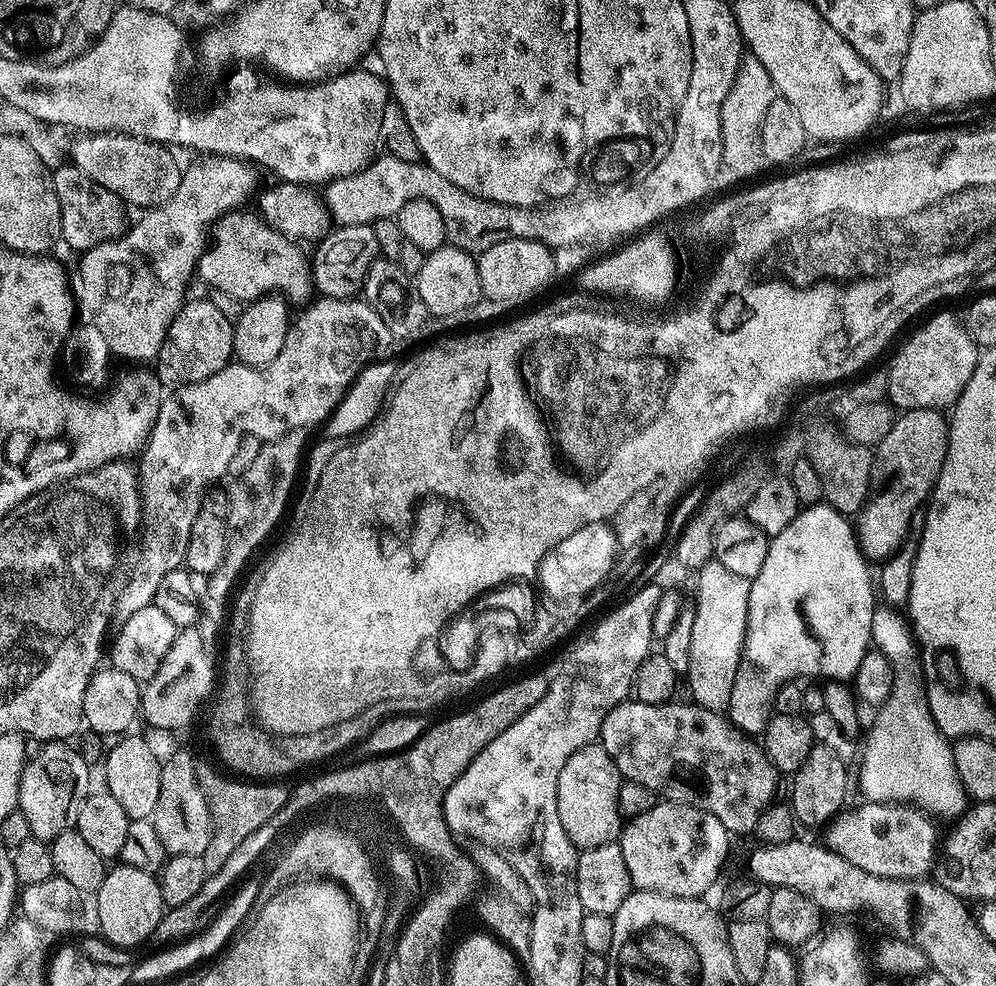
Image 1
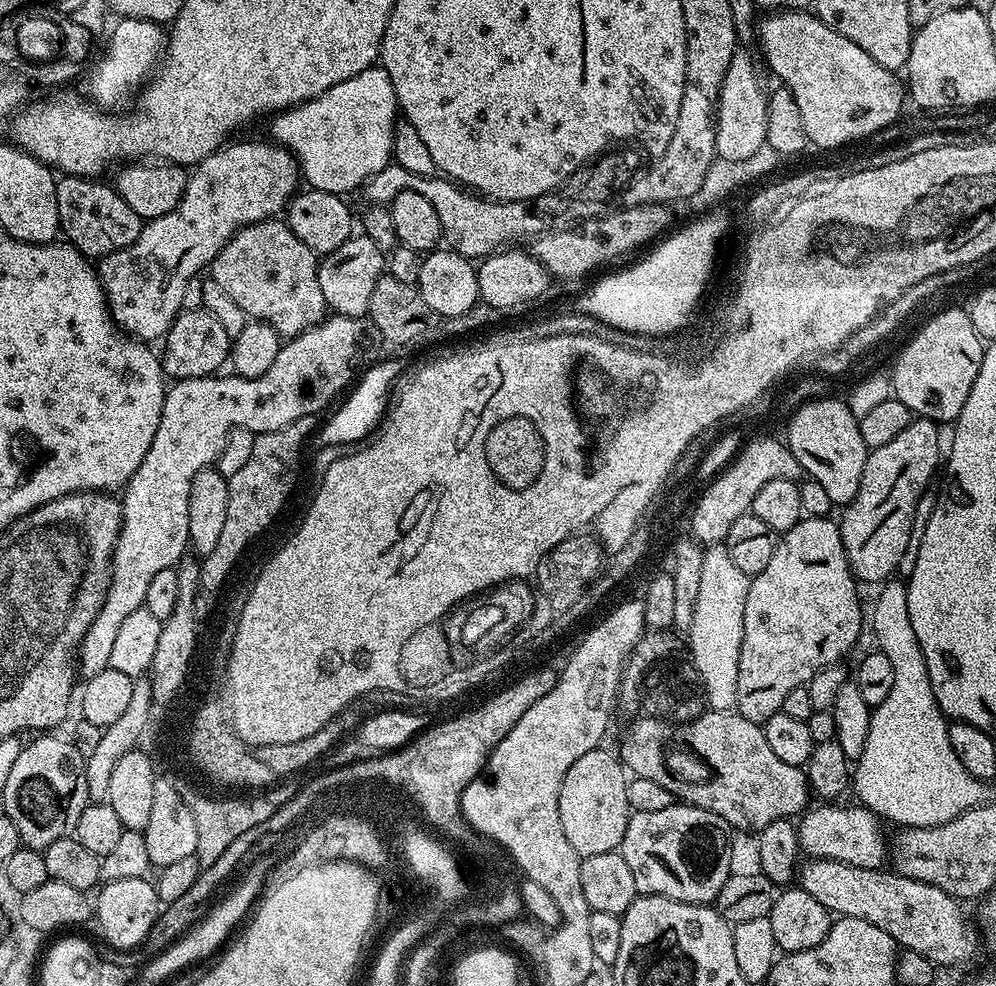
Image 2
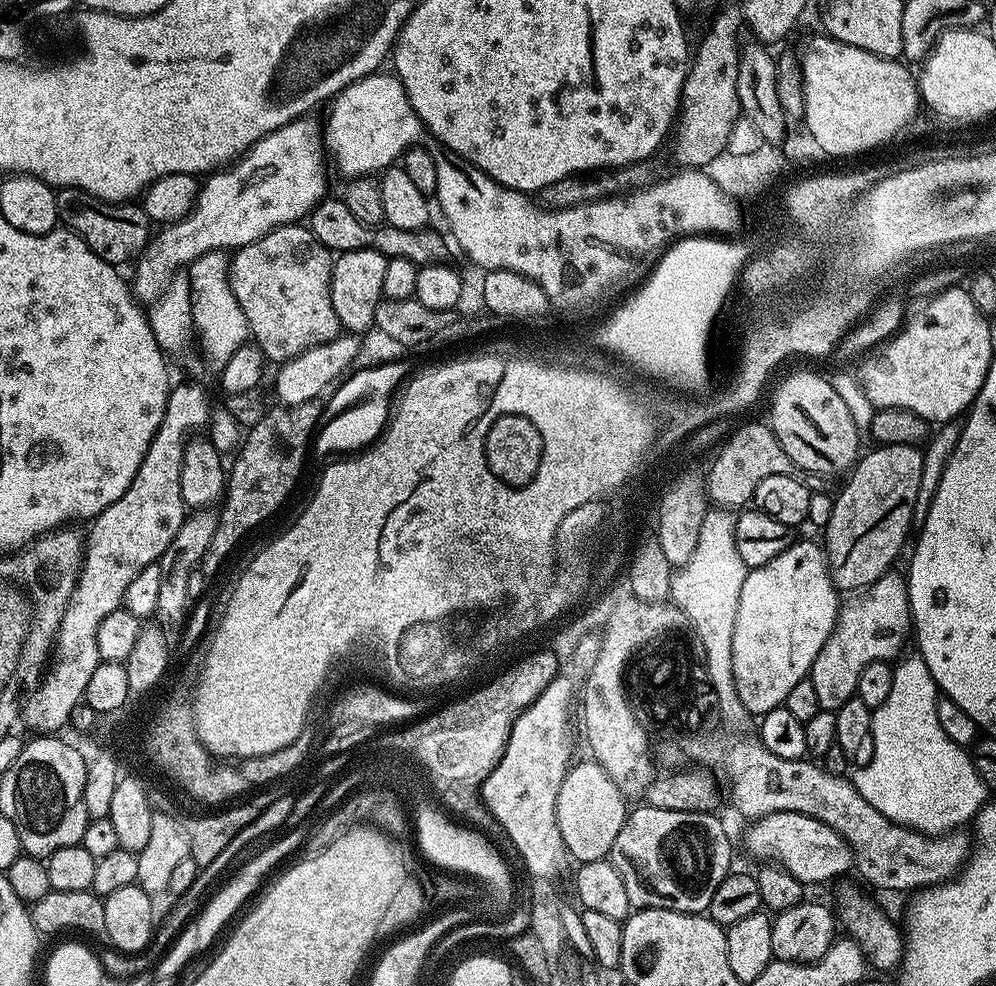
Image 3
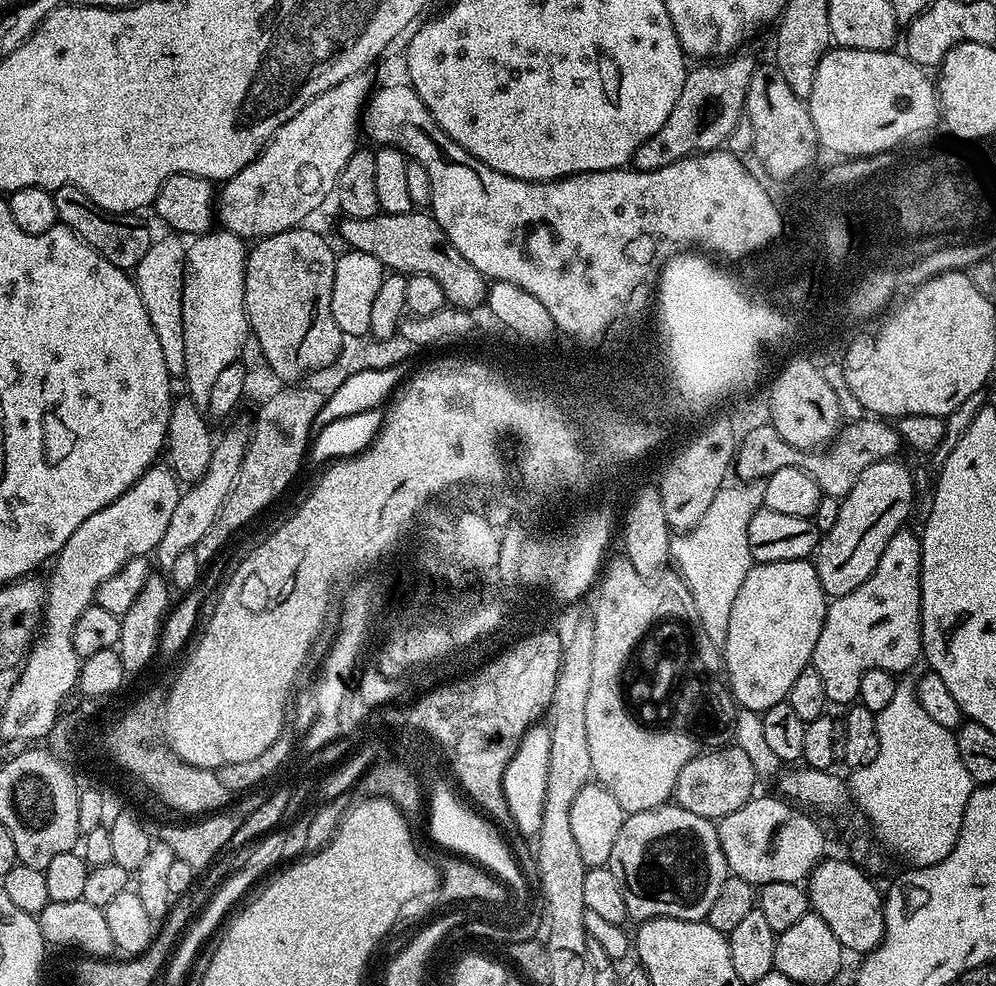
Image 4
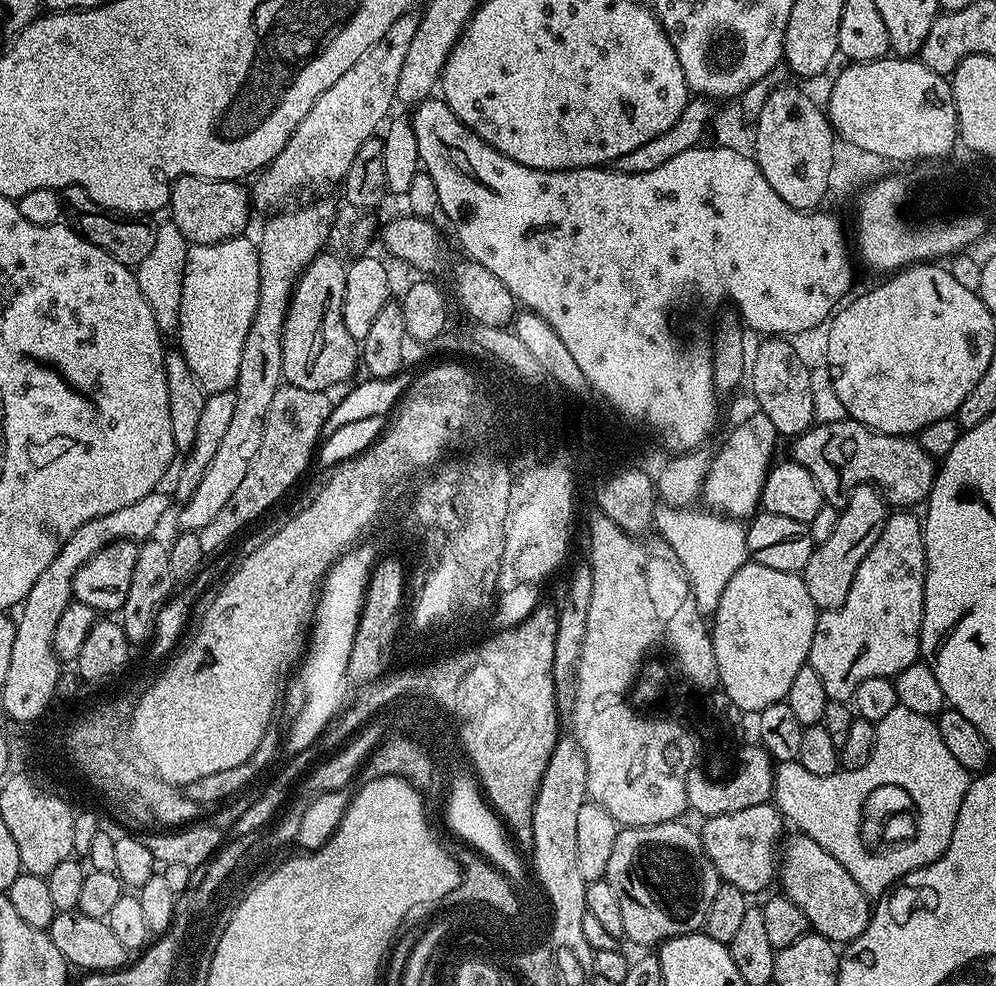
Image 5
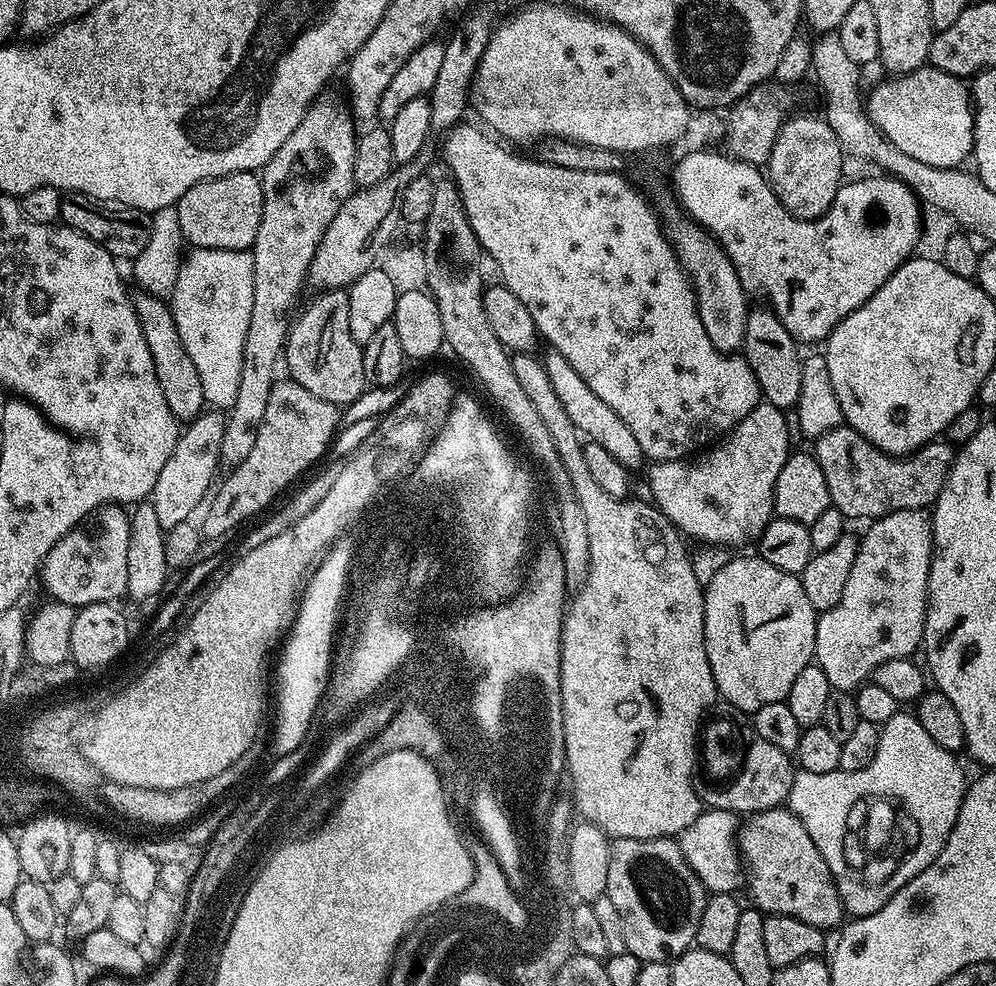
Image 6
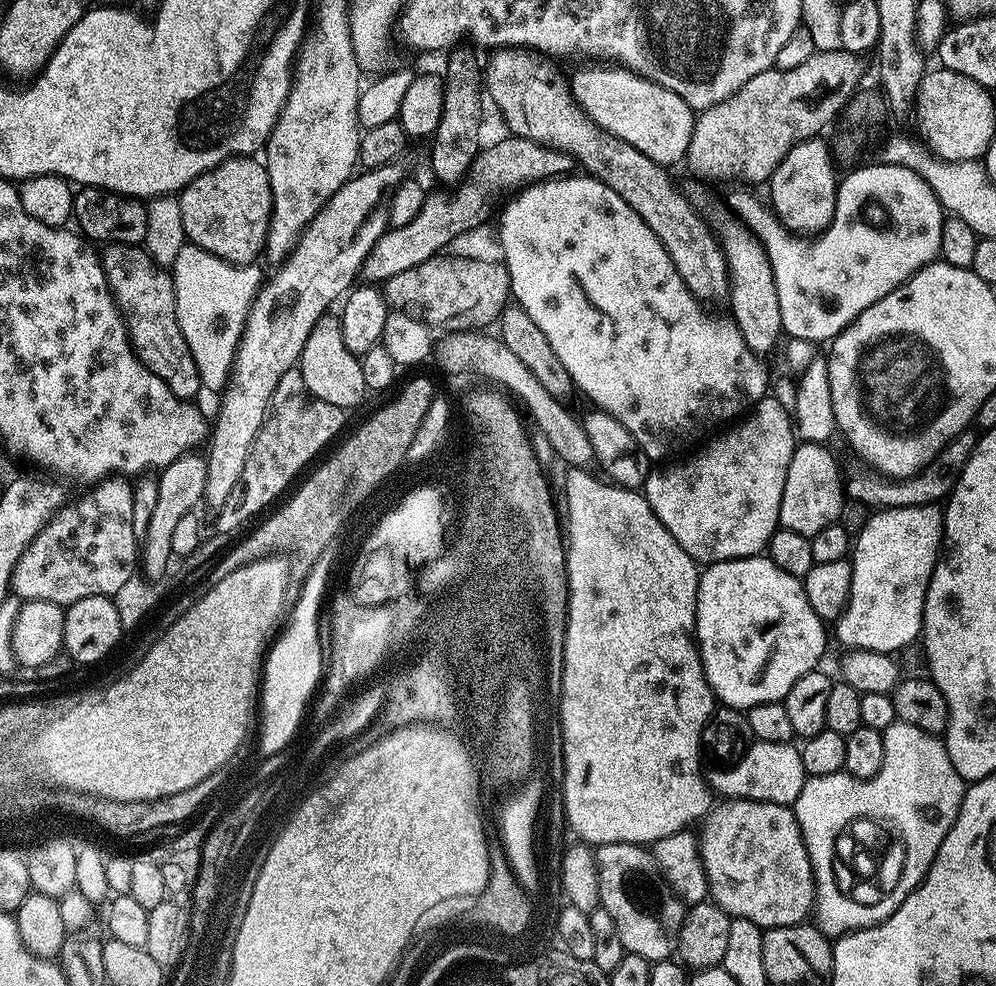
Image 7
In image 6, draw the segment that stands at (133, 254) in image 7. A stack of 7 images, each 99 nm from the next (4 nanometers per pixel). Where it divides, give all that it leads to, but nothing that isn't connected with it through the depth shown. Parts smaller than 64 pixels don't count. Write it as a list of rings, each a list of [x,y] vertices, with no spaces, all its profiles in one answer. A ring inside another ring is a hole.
[[[147,294],[137,295],[135,301],[142,334],[146,334],[146,346],[150,346],[150,358],[154,358],[154,370],[166,394],[166,406],[170,406],[177,421],[193,420],[206,408],[202,382],[198,379],[198,370],[194,370],[194,362],[190,362],[190,354],[186,354],[186,346],[182,346],[182,338],[178,338],[171,307],[161,297]]]

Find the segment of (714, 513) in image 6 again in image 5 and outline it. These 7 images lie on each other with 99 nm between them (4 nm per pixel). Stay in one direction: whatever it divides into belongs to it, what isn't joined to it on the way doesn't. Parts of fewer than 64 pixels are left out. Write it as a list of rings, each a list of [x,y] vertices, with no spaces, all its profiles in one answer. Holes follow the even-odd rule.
[[[756,410],[752,417],[737,423],[720,450],[711,457],[705,476],[702,500],[713,512],[737,518],[751,518],[761,507],[762,486],[768,477],[768,469],[774,463],[778,433],[774,422]]]

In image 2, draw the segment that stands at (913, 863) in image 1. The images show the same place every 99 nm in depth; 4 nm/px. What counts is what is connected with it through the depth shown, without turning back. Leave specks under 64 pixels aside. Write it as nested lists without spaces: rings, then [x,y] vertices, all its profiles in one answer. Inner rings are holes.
[[[832,802],[828,808],[816,808],[805,811],[798,820],[800,850],[805,857],[813,860],[837,860],[859,868],[880,868],[885,863],[884,832],[880,829],[881,817],[863,806],[839,808]]]

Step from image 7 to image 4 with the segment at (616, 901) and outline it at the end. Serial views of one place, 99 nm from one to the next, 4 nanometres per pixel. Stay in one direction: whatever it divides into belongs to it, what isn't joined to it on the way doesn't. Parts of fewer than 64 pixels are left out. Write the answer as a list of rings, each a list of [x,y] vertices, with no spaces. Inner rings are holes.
[[[674,802],[625,815],[606,867],[618,881],[628,915],[636,922],[654,918],[704,920],[710,914],[710,906],[714,906],[714,898],[718,898],[718,890],[722,890],[722,882],[730,874],[716,824],[698,814],[690,814],[690,810],[682,810]]]

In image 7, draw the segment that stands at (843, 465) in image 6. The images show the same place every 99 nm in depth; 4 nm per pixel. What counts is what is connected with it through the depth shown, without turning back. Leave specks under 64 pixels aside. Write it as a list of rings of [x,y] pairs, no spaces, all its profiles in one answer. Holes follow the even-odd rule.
[[[965,430],[959,432],[959,434],[944,447],[944,450],[925,466],[922,472],[916,472],[912,476],[897,478],[894,476],[885,476],[884,473],[875,470],[856,472],[852,477],[847,477],[847,479],[844,480],[844,490],[847,499],[849,501],[857,500],[858,503],[865,504],[868,510],[941,503],[956,489],[956,483],[962,474],[962,470],[966,466],[968,456],[976,448],[977,439],[978,436],[975,431]]]

